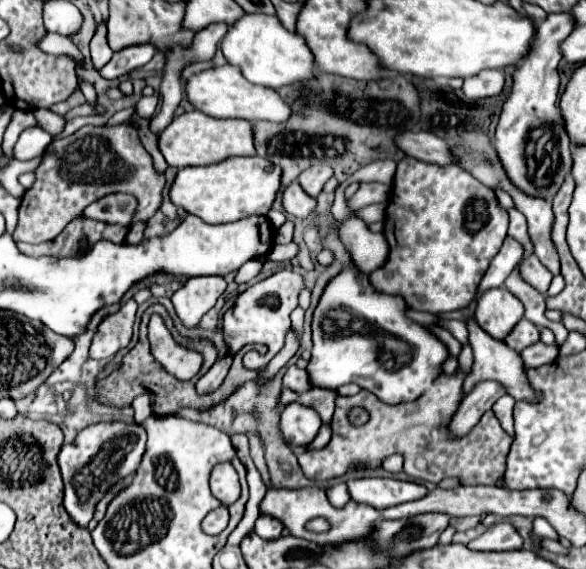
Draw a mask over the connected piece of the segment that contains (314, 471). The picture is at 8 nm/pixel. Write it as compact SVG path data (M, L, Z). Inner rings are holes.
M464 371L448 377L442 373L426 395L418 397L414 403L402 403L398 407L384 405L370 391L360 391L354 397L336 397L336 413L332 421L332 439L326 447L318 451L306 451L298 455L298 463L310 479L332 479L352 471L356 463L370 463L378 469L388 455L404 455L404 471L412 479L426 483L438 483L444 477L458 477L460 485L496 485L506 471L506 455L510 451L510 435L506 435L492 411L484 413L480 423L462 439L448 439L446 425L450 423L454 411L462 401L462 381ZM352 407L364 407L370 413L370 421L362 427L354 427L348 421L348 411Z

